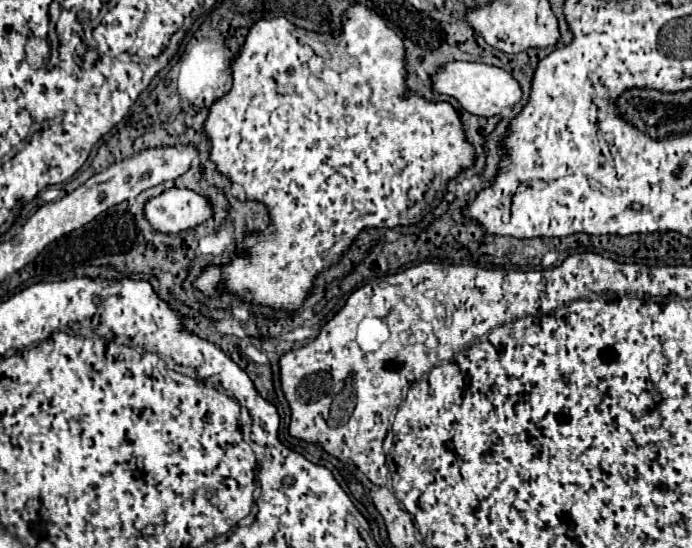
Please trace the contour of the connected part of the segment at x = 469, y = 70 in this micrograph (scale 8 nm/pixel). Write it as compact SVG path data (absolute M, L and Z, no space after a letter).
M452 62L446 64L434 78L434 90L438 94L454 96L458 104L476 116L498 116L506 108L514 108L516 102L522 98L520 84L512 78L510 72L504 72L502 68L478 64L478 62Z

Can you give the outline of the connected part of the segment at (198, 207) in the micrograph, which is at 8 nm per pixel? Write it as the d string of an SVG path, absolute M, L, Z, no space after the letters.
M170 188L160 196L152 198L144 214L154 230L160 232L180 232L186 228L194 228L212 216L210 204L204 196L192 190Z

